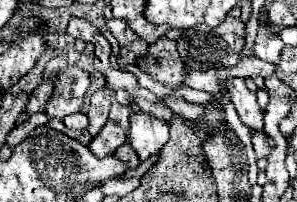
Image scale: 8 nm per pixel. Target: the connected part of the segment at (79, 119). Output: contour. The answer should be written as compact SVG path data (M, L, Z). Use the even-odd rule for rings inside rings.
M76 112L76 114L70 114L66 118L62 118L64 126L66 128L72 128L72 130L84 130L88 126L88 116L82 114L82 112Z

